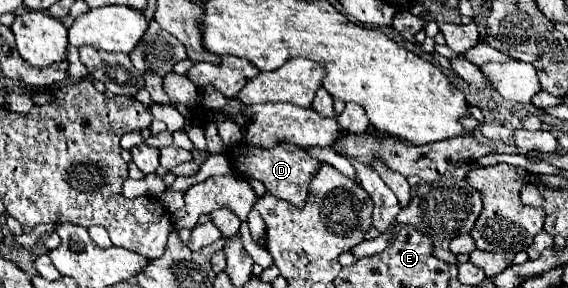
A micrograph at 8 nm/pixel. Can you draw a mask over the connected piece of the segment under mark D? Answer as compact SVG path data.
M238 143L236 149L232 149L228 153L230 157L230 163L234 167L236 173L240 173L242 177L252 177L252 179L258 179L266 185L266 189L282 199L282 201L288 201L296 207L304 207L306 205L306 199L308 199L308 185L312 181L312 177L318 173L318 169L322 167L322 161L310 157L304 149L292 145L292 143L278 143L274 145L272 149L260 149L260 147L254 147L254 145L248 145L248 143Z

